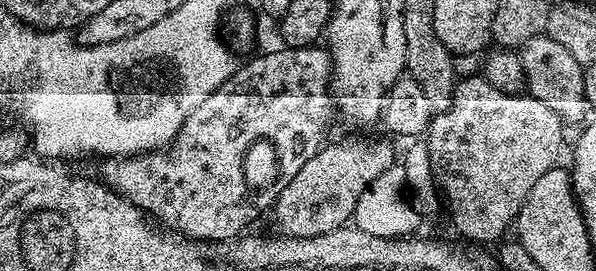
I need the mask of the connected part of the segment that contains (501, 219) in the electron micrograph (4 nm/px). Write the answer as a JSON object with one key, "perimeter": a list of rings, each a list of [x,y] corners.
{"perimeter":[[[483,76],[461,77],[457,81],[456,90],[452,93],[450,108],[439,111],[433,117],[426,135],[433,176],[439,193],[442,195],[443,205],[448,205],[448,210],[452,213],[452,222],[456,225],[457,232],[462,237],[469,238],[472,242],[499,243],[505,237],[503,234],[507,230],[511,231],[513,229],[516,217],[520,214],[526,196],[530,196],[530,188],[534,188],[534,184],[538,184],[541,176],[546,176],[546,172],[550,172],[559,163],[556,161],[559,160],[560,149],[564,146],[564,130],[566,130],[566,123],[561,120],[558,114],[551,111],[546,104],[542,104],[542,100],[533,98],[531,94],[521,92],[516,95],[507,95],[504,92],[498,92],[497,88],[492,87]]]}

